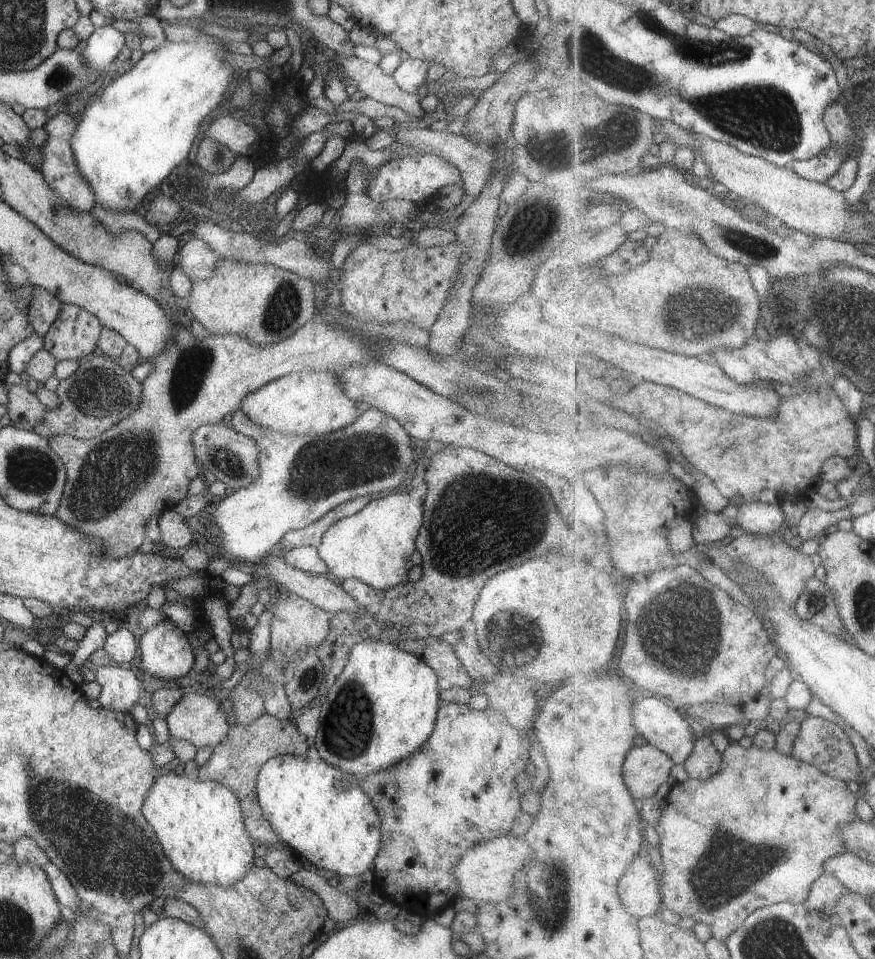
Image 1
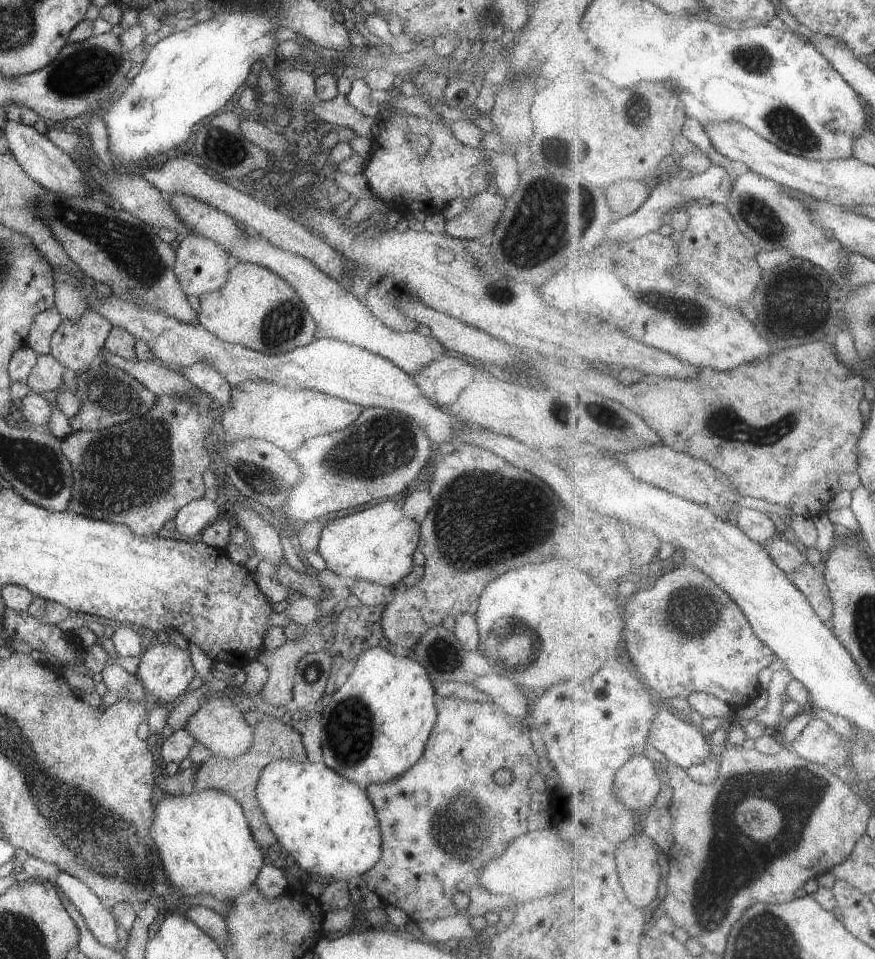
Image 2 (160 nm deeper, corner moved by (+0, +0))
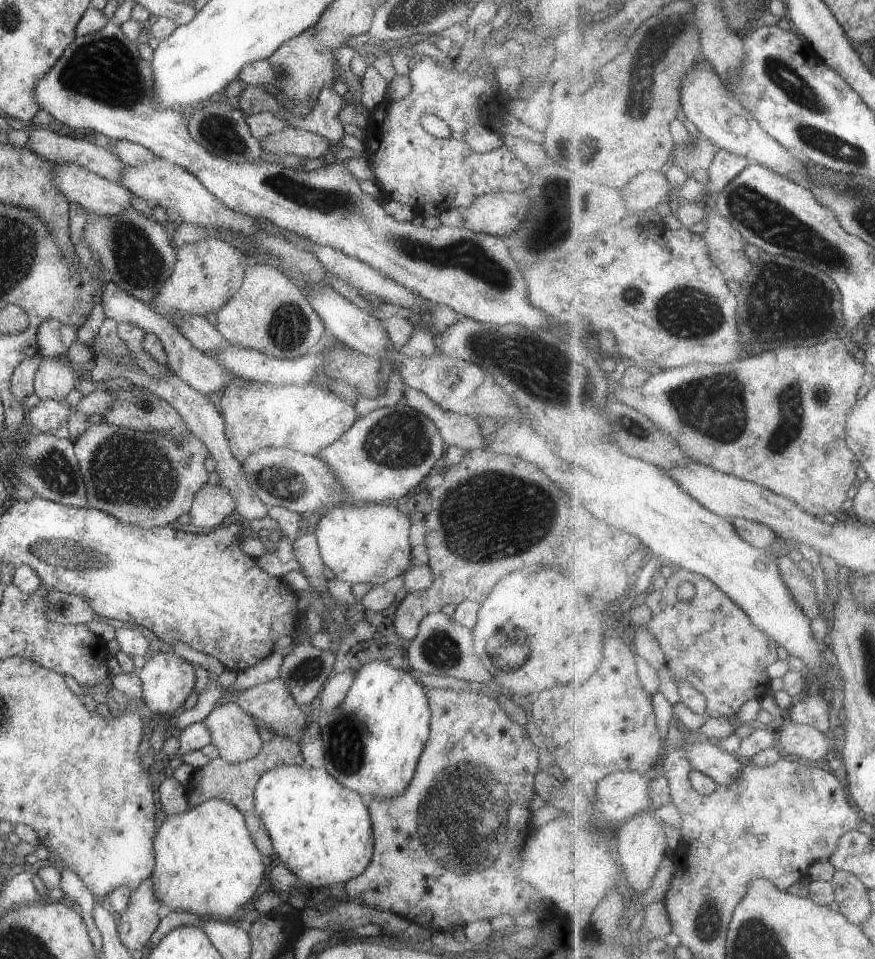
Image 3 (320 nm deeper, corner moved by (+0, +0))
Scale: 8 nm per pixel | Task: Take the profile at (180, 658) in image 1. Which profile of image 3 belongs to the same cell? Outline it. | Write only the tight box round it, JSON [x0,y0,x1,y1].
[138,648,194,717]

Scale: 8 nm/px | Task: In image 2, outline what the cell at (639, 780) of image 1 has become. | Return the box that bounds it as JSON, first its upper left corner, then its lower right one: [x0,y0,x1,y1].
[615,755,666,814]

